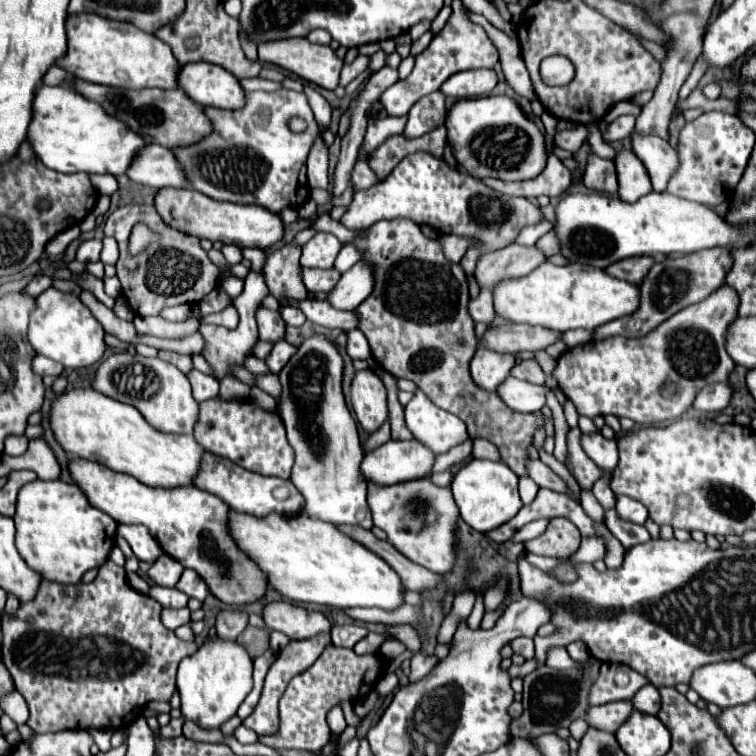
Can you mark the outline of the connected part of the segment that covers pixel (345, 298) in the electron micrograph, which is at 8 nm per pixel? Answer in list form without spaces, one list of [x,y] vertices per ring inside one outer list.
[[[355,264],[341,274],[335,288],[327,294],[327,302],[337,310],[355,310],[371,294],[371,272],[363,264]]]

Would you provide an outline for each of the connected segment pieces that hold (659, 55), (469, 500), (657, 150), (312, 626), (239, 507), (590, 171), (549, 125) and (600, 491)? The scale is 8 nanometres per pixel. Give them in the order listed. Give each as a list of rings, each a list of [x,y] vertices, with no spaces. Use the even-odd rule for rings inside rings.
[[[637,36],[638,40],[642,43],[643,47],[649,51],[656,60],[662,62],[665,59],[665,50],[655,42],[644,40]]]
[[[473,458],[455,474],[451,490],[453,490],[455,504],[461,512],[461,518],[473,530],[483,532],[483,534],[505,524],[507,520],[511,520],[519,512],[519,508],[523,506],[519,492],[517,492],[517,476],[503,462]]]
[[[631,132],[631,146],[633,152],[643,160],[653,182],[653,190],[663,192],[671,172],[675,172],[675,148],[671,148],[661,136],[637,132]]]
[[[287,602],[267,604],[263,618],[269,630],[283,632],[291,640],[307,640],[331,630],[331,624],[323,612],[309,612]]]
[[[207,452],[207,456],[203,456],[203,472],[199,472],[199,480],[195,482],[195,486],[205,490],[205,492],[211,492],[211,494],[219,496],[235,512],[251,514],[255,518],[265,518],[271,512],[277,512],[281,516],[297,516],[303,510],[303,496],[299,494],[299,490],[289,480],[269,478],[269,476],[261,476],[261,474],[255,474],[255,472],[243,470],[237,464],[233,464],[231,460],[219,458],[211,452]],[[277,488],[283,488],[285,492],[289,492],[289,496],[285,500],[277,500],[273,496],[273,492]]]
[[[591,154],[587,158],[583,184],[587,188],[591,188],[591,190],[597,190],[597,192],[617,194],[617,174],[615,174],[613,160],[607,160],[607,158]]]
[[[546,110],[541,115],[541,121],[544,125],[545,129],[545,142],[546,142],[546,152],[547,156],[549,156],[551,152],[552,147],[552,141],[553,137],[555,135],[555,128],[558,123],[558,118],[553,116],[550,112],[547,112]]]
[[[605,470],[605,472],[601,474],[601,478],[599,478],[599,480],[593,484],[593,488],[591,488],[591,492],[593,492],[595,498],[601,502],[603,508],[613,508],[613,506],[615,506],[615,494],[613,494],[613,490],[609,488],[609,482],[611,482],[611,472]]]

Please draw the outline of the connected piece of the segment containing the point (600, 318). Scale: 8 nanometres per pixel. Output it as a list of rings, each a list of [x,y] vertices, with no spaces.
[[[541,264],[519,280],[505,280],[493,292],[495,312],[509,322],[543,326],[549,330],[595,330],[611,320],[629,316],[639,310],[639,286],[609,276],[605,270],[583,268],[575,264],[555,266]]]

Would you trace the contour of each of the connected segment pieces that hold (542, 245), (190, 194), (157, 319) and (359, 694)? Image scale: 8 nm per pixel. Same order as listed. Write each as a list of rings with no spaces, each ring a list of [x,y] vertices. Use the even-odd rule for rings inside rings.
[[[547,232],[543,238],[539,238],[535,246],[543,254],[557,254],[557,250],[559,250],[559,244],[555,244],[555,236],[551,236],[551,232]]]
[[[165,188],[161,190],[157,200],[171,200],[171,214],[165,218],[167,224],[173,228],[193,234],[197,238],[207,238],[211,242],[223,242],[223,244],[235,244],[239,248],[271,248],[279,240],[283,240],[285,224],[279,214],[255,206],[255,204],[233,204],[233,202],[217,202],[213,198],[207,198],[205,194],[183,188]]]
[[[135,316],[133,320],[137,334],[141,336],[157,336],[157,338],[185,338],[197,330],[197,318],[189,318],[187,322],[169,322],[161,316]]]
[[[329,644],[317,662],[291,678],[285,694],[279,700],[279,730],[273,736],[261,736],[259,742],[271,748],[297,748],[321,752],[321,748],[329,742],[331,730],[327,724],[327,712],[341,702],[357,704],[363,700],[375,686],[375,682],[383,676],[383,658],[379,654],[357,656],[349,648],[337,648]]]

